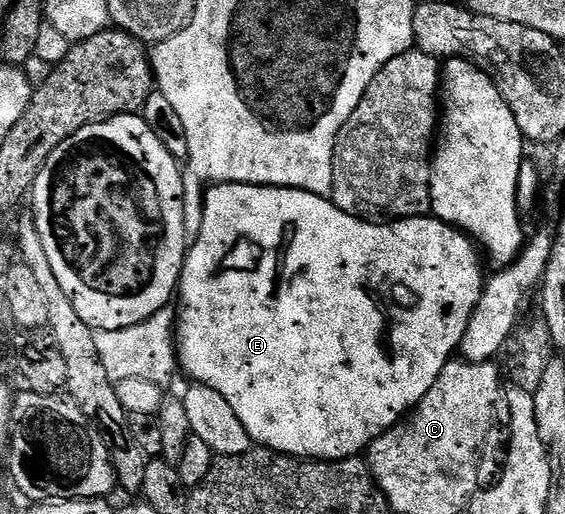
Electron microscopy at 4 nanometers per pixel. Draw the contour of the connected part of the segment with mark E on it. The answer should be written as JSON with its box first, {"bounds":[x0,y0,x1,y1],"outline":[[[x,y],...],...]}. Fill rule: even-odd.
{"bounds":[177,183,485,461],"outline":[[[215,183],[203,197],[203,218],[199,234],[190,242],[177,290],[177,365],[196,385],[213,387],[225,395],[237,419],[249,431],[256,446],[317,461],[340,461],[360,456],[371,442],[398,425],[425,399],[437,375],[456,356],[465,327],[477,307],[485,284],[484,262],[474,241],[454,225],[434,215],[402,217],[400,221],[376,223],[341,211],[335,202],[300,189],[279,189],[276,185],[228,185]]]}

